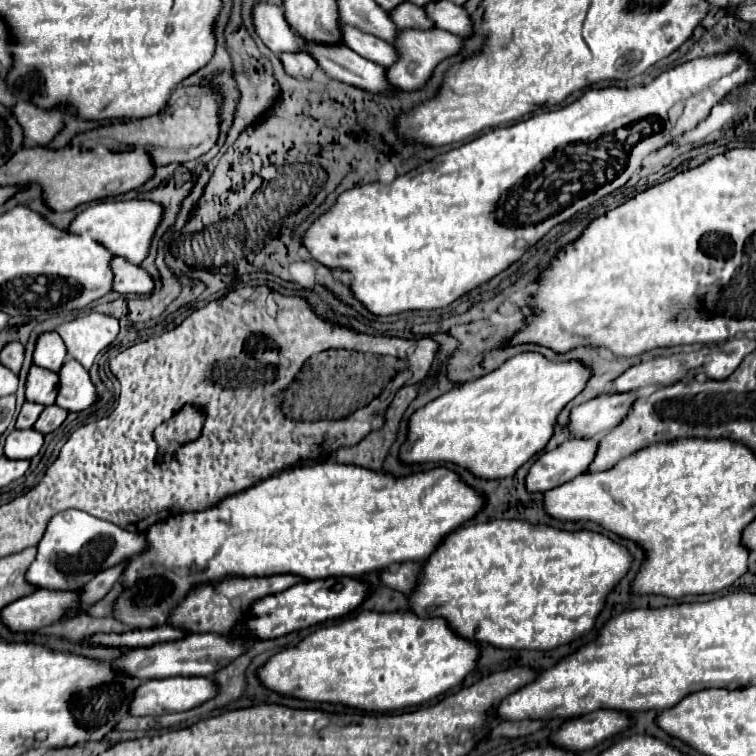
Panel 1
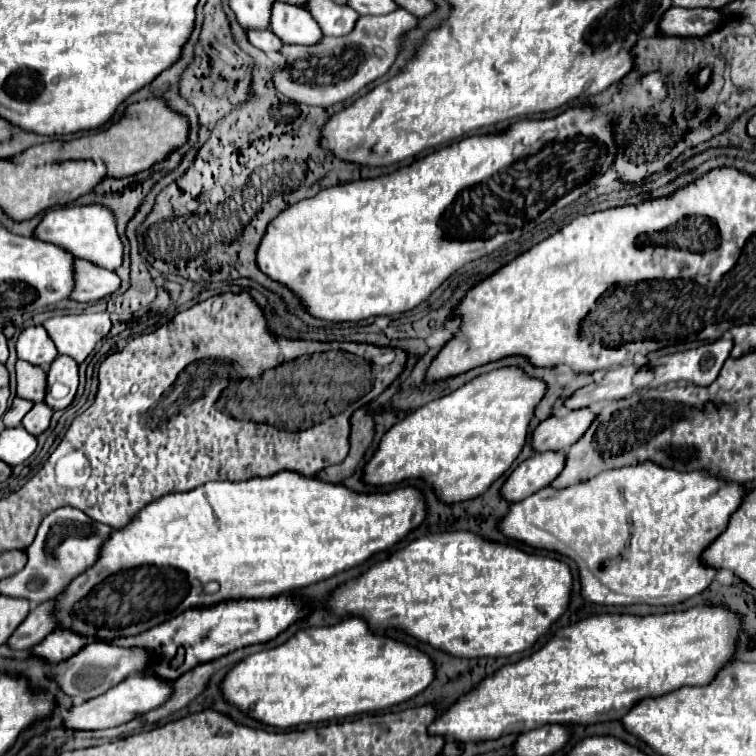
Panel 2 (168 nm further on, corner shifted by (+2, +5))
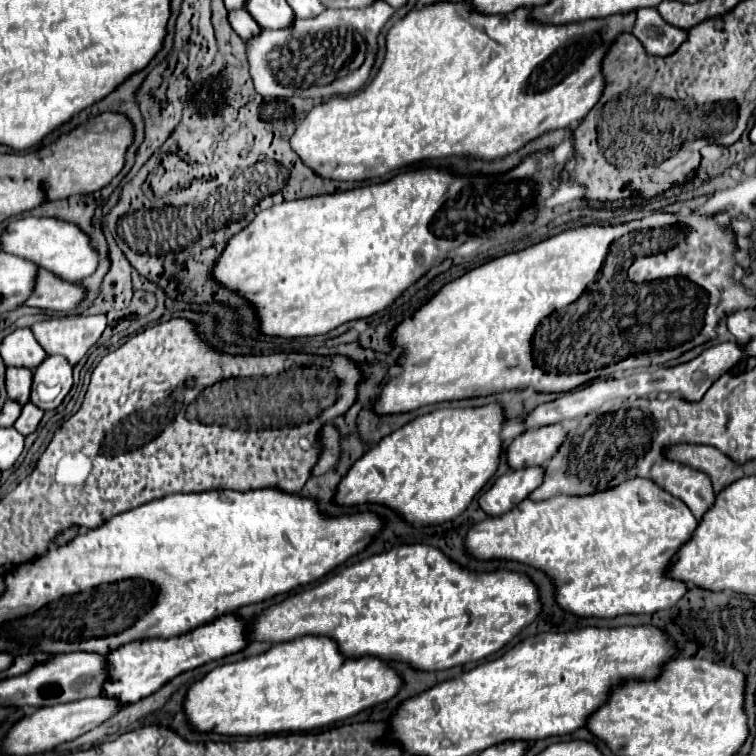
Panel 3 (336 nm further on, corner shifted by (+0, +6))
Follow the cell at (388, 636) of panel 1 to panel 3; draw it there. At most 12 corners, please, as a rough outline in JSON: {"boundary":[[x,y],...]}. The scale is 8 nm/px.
{"boundary":[[298,638],[188,690],[202,732],[308,732],[398,694],[380,658]]}

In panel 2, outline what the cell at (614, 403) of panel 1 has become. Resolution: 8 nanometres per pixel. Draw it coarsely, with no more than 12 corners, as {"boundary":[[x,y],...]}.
{"boundary":[[590,409],[548,417],[532,433],[534,453],[566,453],[592,423]]}

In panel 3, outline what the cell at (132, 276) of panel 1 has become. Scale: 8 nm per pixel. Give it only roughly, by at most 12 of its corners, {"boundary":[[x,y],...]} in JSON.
{"boundary":[[40,270],[28,306],[74,310],[88,296],[80,282]]}

